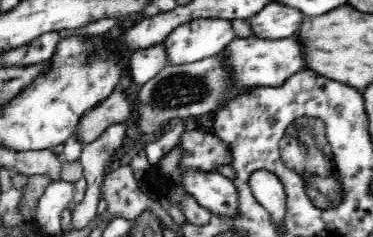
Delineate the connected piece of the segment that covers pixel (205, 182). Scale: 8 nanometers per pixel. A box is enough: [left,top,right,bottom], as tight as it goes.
[181,170,238,219]

